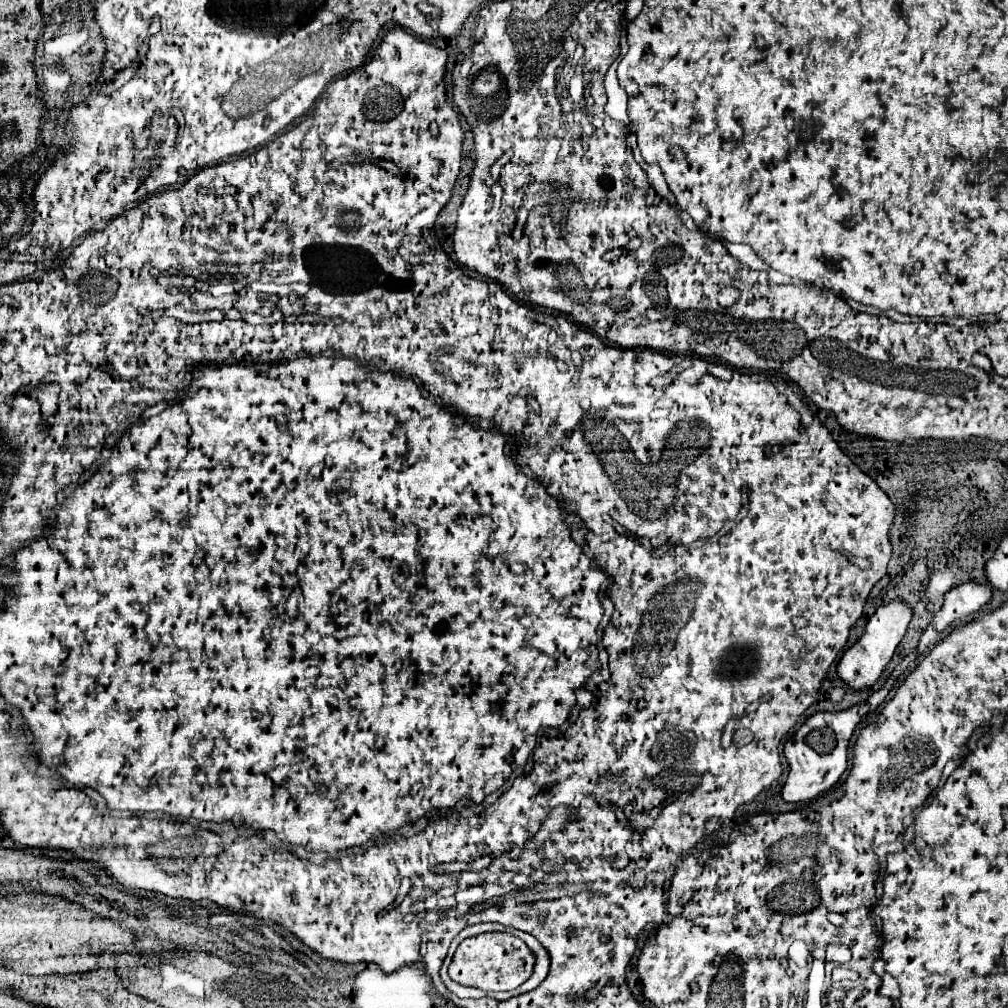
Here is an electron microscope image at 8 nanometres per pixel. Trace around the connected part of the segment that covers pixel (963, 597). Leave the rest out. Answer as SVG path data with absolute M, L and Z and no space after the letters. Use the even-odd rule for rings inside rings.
M961 583L959 587L953 587L947 591L943 607L939 613L933 615L935 629L945 629L949 621L949 613L959 613L959 619L973 615L979 611L987 601L991 599L991 587L989 585L979 585L979 583Z

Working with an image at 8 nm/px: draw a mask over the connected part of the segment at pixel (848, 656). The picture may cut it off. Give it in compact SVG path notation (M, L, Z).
M891 601L891 603L887 603L887 605L883 605L883 607L879 607L877 611L875 611L875 615L869 619L869 623L867 623L867 631L859 637L859 641L853 645L853 647L849 647L845 653L843 653L843 657L841 657L841 661L839 661L839 667L837 667L837 673L839 673L839 677L847 683L847 685L851 685L853 689L865 689L865 687L871 687L871 685L875 685L877 683L877 679L879 679L879 675L883 673L883 669L887 667L887 663L891 661L891 657L893 657L893 653L895 653L895 647L899 645L899 641L903 639L903 635L905 635L905 631L907 631L907 625L909 625L909 621L911 621L911 615L913 615L913 611L911 611L911 607L907 607L903 601Z

